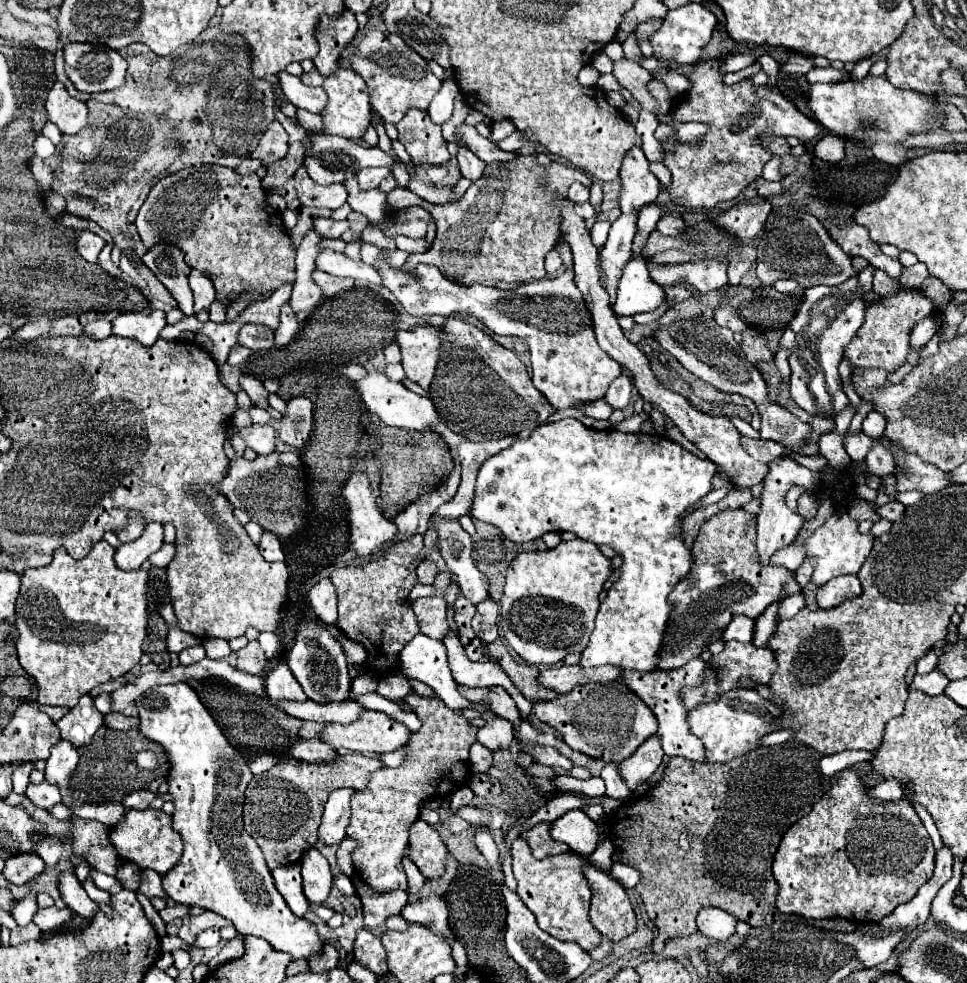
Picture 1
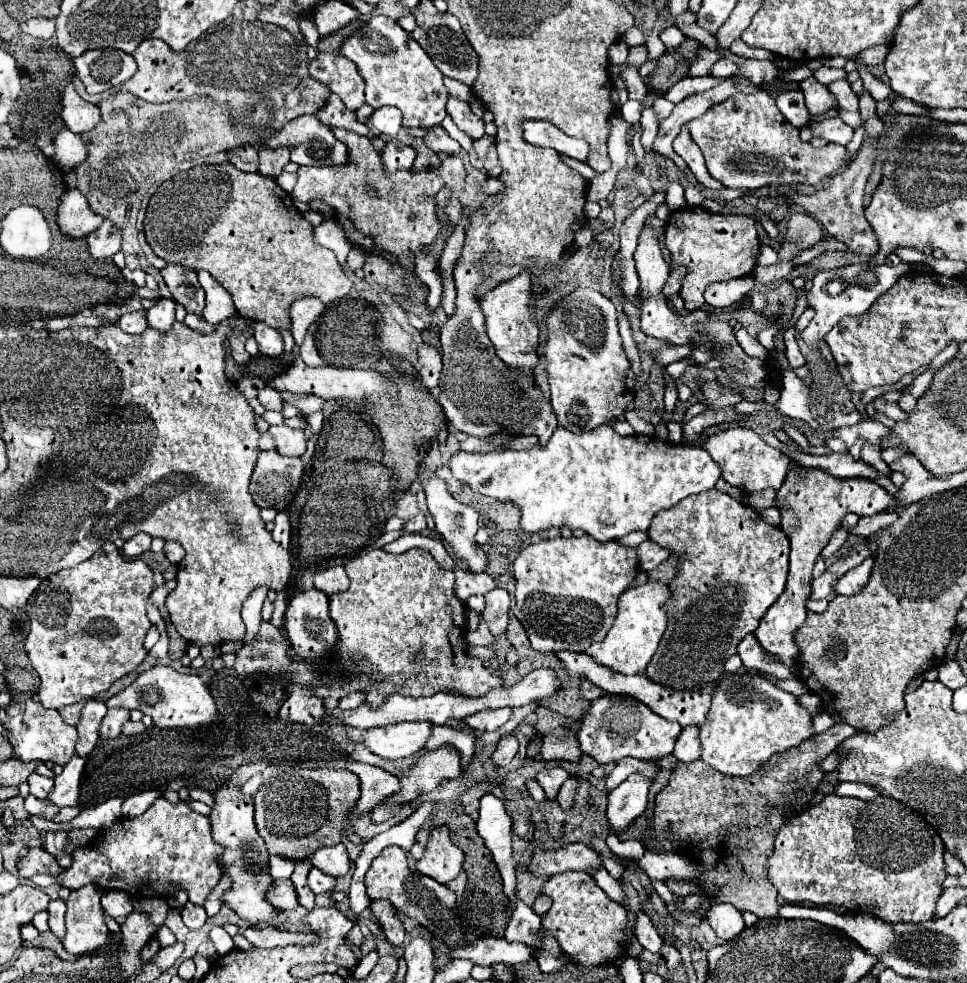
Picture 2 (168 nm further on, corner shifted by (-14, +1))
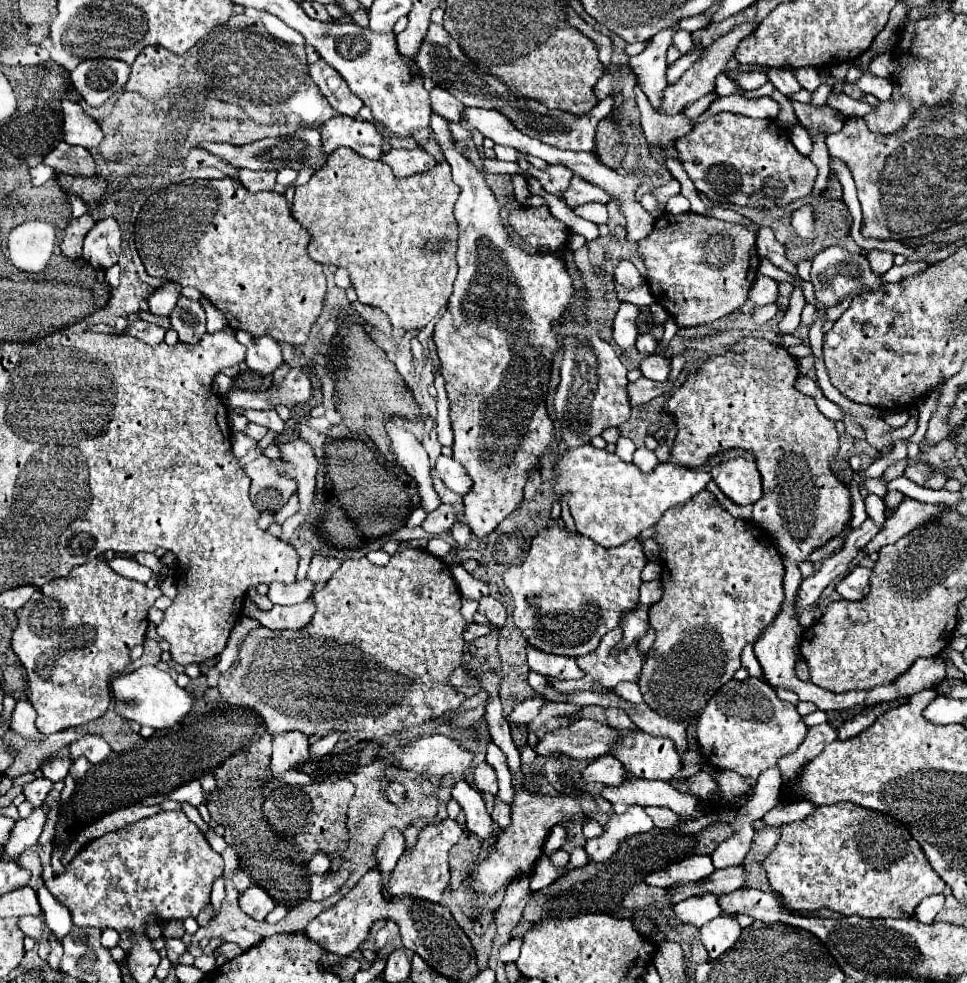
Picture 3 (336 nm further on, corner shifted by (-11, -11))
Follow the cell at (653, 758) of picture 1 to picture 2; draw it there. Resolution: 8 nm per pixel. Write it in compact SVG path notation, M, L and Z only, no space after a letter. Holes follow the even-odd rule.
M632 773L622 785L618 785L618 789L608 793L606 819L616 833L628 827L638 815L644 813L650 785L652 781L648 777L644 777L642 773Z

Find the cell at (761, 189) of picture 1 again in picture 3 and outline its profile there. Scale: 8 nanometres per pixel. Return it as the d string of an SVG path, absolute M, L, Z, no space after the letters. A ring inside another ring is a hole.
M891 97L887 101L879 101L863 119L865 125L875 133L895 133L895 129L903 127L911 111L913 109L909 97L901 97L899 101Z

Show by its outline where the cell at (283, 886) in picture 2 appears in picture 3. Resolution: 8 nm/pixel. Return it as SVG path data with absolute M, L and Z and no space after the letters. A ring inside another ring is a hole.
M247 887L239 895L239 907L255 921L263 921L265 915L275 907L275 901L271 901L267 891L263 891L261 887Z

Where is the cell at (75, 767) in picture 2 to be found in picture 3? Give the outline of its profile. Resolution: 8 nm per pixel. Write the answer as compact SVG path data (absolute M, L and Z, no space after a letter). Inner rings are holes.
M41 805L27 819L19 819L15 823L7 845L3 847L3 853L7 855L7 859L19 857L27 847L33 847L37 843L37 837L41 835L41 829L47 819L47 811L49 811L49 807Z

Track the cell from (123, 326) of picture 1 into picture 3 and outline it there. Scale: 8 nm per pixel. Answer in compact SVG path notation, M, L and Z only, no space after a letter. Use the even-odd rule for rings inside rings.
M165 281L161 287L153 291L153 295L147 299L151 313L155 315L169 315L173 307L177 305L177 299L181 297L181 285L173 281Z

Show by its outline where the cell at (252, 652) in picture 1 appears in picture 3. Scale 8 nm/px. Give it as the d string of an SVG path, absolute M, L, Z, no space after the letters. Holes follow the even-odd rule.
M407 549L401 555L393 555L385 567L373 565L365 557L345 559L341 569L337 569L335 575L331 577L331 581L323 589L315 591L313 599L315 599L317 609L315 609L315 615L311 617L309 625L305 625L303 629L285 629L285 631L271 631L267 627L251 629L239 645L239 657L233 661L231 669L225 671L219 679L219 691L223 693L227 703L259 713L259 717L263 719L269 733L301 731L307 737L309 735L325 737L331 733L347 733L359 741L371 741L371 739L379 739L383 735L401 733L405 729L411 729L411 727L421 725L431 719L439 719L439 717L447 715L449 711L455 711L465 701L465 695L455 691L447 683L449 673L463 665L463 645L465 645L463 631L467 627L467 621L461 615L461 595L451 577L451 567L443 559L427 553L425 549Z

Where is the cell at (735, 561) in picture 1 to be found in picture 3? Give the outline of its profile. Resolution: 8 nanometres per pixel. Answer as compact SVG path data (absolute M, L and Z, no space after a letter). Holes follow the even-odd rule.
M707 489L695 493L695 497L691 497L691 501L687 501L685 505L679 505L675 509L669 509L657 523L657 543L661 547L661 557L663 557L663 599L655 605L649 607L649 623L655 629L655 643L653 647L647 651L647 659L645 659L645 667L639 679L639 689L643 693L643 701L661 717L671 719L671 721L691 721L697 719L707 701L713 697L713 693L725 685L729 679L733 679L735 671L741 667L741 651L747 643L753 643L761 637L761 633L765 631L765 627L777 617L777 613L781 611L781 603L785 599L783 595L783 575L785 575L785 567L781 565L781 555L777 553L773 541L769 539L767 533L763 533L763 529L759 529L757 525L753 525L751 521L741 521L741 519L733 519L715 499L715 495Z

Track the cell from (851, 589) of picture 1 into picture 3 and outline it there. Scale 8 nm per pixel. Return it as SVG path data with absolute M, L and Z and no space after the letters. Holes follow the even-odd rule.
M853 567L849 575L837 583L837 593L847 599L847 601L857 601L863 599L869 593L869 581L871 581L873 571L867 567Z

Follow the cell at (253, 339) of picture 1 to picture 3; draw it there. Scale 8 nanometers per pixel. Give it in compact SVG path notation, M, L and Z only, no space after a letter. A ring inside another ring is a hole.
M237 331L235 333L237 341L241 345L247 347L247 367L259 375L271 375L277 367L283 365L283 355L281 355L281 347L275 339L263 335L263 337L255 337L247 331Z

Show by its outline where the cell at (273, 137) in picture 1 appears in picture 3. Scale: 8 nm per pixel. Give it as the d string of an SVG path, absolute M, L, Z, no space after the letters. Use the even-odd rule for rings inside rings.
M241 169L237 179L241 181L241 185L245 189L249 189L249 193L255 193L255 191L267 191L267 189L273 189L275 187L275 177L277 177L277 171L251 171L251 169Z

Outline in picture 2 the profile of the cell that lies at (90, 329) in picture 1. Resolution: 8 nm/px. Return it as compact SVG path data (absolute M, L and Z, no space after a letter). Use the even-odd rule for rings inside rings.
M134 311L134 313L126 313L118 319L116 323L124 333L142 333L148 325L144 319L144 311Z

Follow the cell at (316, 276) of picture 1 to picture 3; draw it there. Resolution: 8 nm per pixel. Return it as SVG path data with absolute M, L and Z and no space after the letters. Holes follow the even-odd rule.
M223 177L223 179L213 179L213 181L203 181L203 179L187 179L183 183L177 183L177 185L169 185L167 189L175 189L177 195L181 197L181 203L187 203L191 207L187 207L187 215L179 215L179 221L173 219L173 201L167 203L165 199L165 205L163 205L163 191L157 193L157 195L151 195L147 199L147 203L143 205L137 221L135 221L135 245L137 245L137 253L145 265L145 271L151 275L151 277L159 277L159 279L169 279L169 281L179 281L183 287L195 287L199 289L205 297L209 297L209 301L221 311L221 313L227 313L225 319L227 319L227 325L231 329L241 329L241 331L247 331L247 333L253 333L253 335L269 335L273 337L275 341L279 343L289 343L289 345L303 345L307 341L307 335L309 335L309 329L311 325L315 323L315 319L321 315L323 311L323 299L325 299L325 291L327 291L327 281L325 281L325 273L323 273L323 265L319 265L317 261L313 261L309 255L307 255L307 245L309 245L309 231L305 227L301 227L293 217L291 217L291 211L289 211L289 203L285 199L285 195L279 195L275 191L259 191L259 193L249 193L237 179L233 177Z

